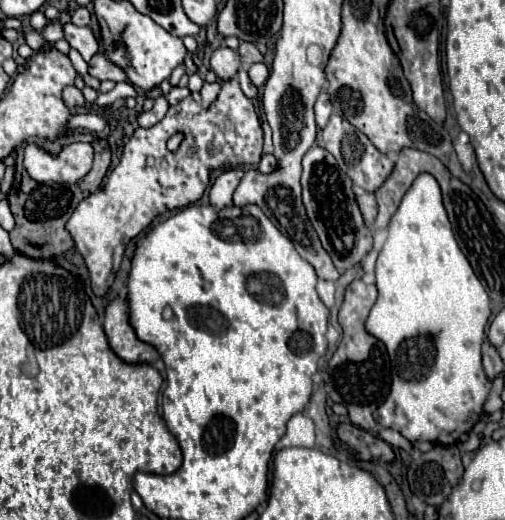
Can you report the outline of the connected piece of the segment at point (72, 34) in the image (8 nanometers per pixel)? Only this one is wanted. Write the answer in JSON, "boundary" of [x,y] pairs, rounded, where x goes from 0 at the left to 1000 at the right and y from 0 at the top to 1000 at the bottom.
{"boundary":[[[131,44],[127,75],[139,83],[143,94],[150,94],[166,110],[166,117],[178,117],[178,110],[194,98],[194,79],[178,52],[154,52],[154,48]]]}

